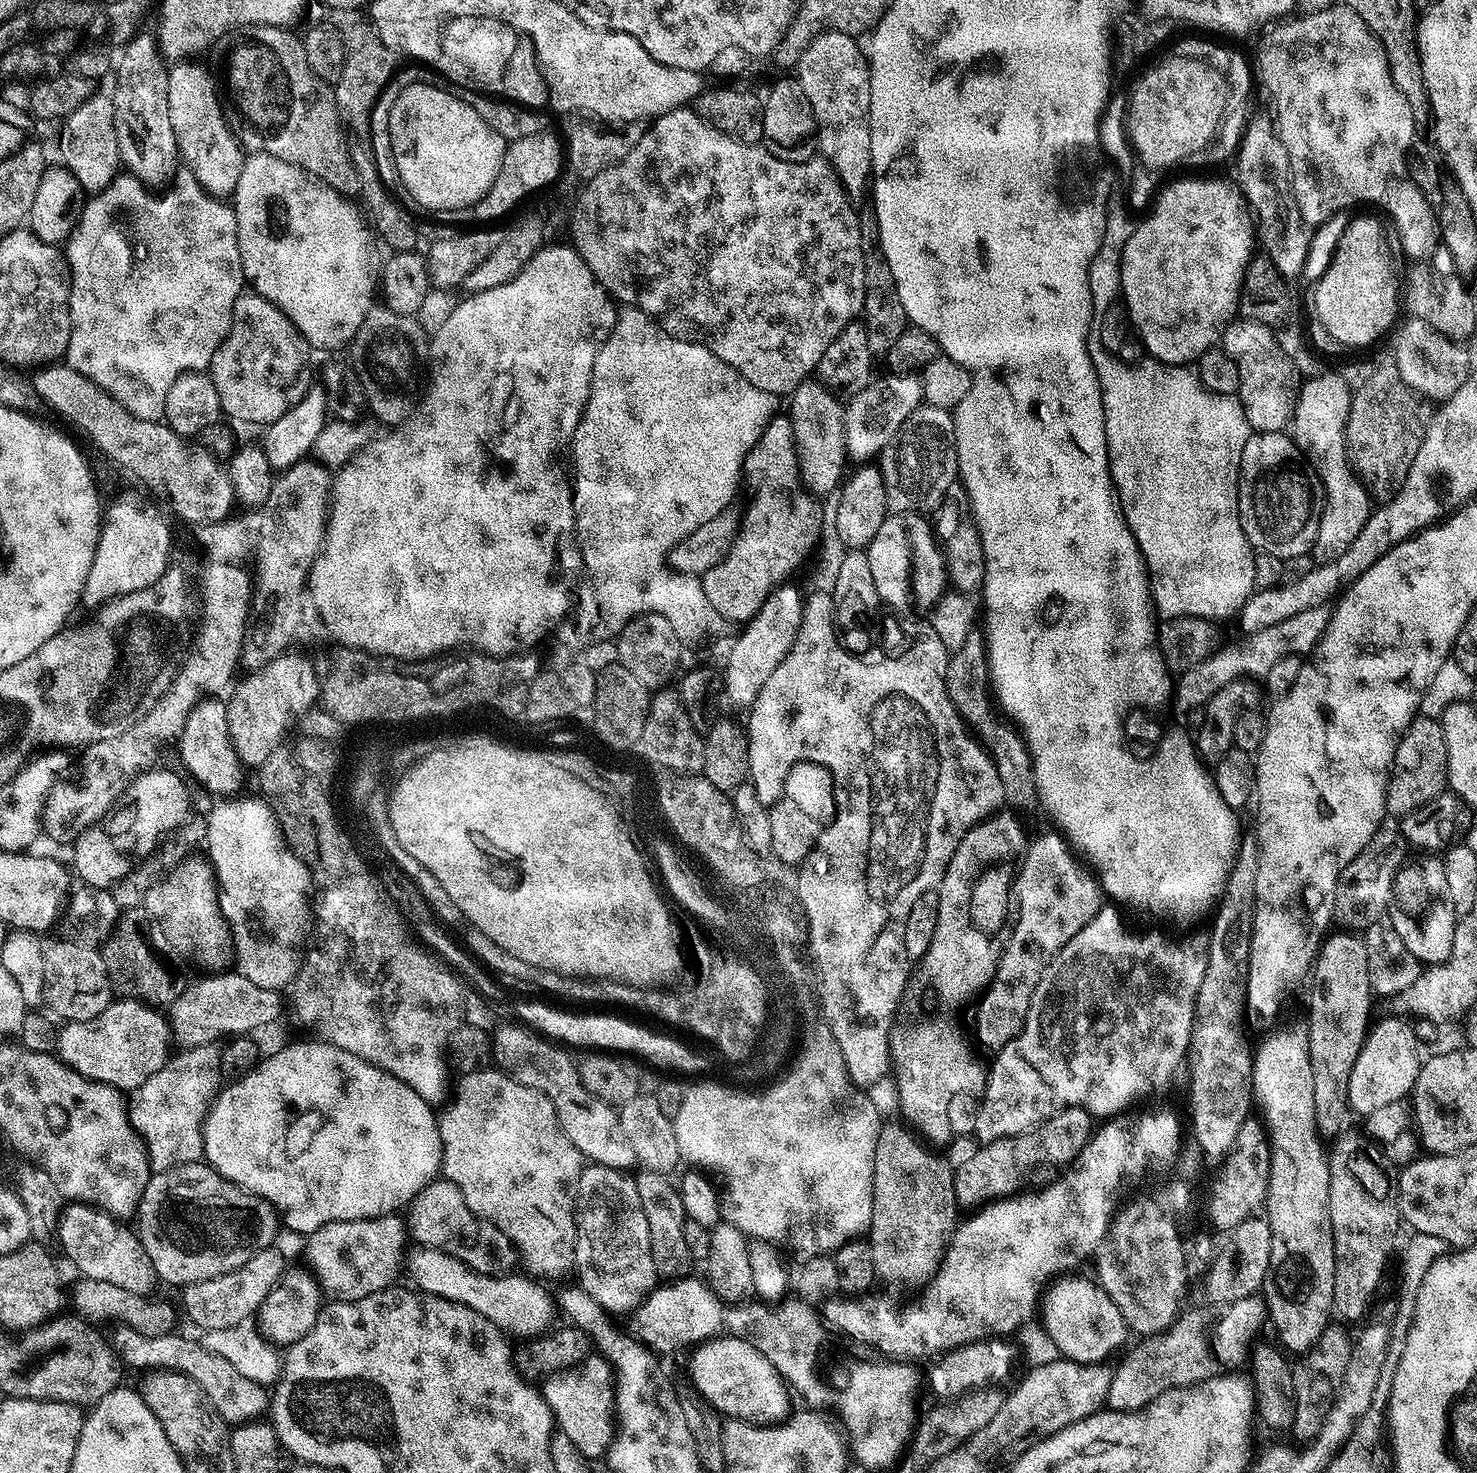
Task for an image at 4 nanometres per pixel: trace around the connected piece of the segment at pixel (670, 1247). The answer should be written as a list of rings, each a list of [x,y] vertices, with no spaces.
[[[640,1170],[634,1176],[638,1190],[638,1202],[642,1202],[642,1214],[646,1214],[646,1223],[650,1226],[650,1250],[654,1256],[657,1277],[671,1282],[689,1275],[694,1267],[686,1238],[682,1235],[682,1226],[686,1219],[679,1187],[672,1184],[663,1172]]]

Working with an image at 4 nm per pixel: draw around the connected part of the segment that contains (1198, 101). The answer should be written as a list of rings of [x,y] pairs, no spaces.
[[[1169,55],[1168,60],[1164,60],[1161,64],[1156,64],[1136,85],[1133,86],[1132,92],[1127,97],[1127,117],[1126,129],[1127,138],[1130,141],[1133,149],[1140,148],[1140,156],[1138,152],[1138,160],[1143,167],[1149,170],[1157,170],[1156,168],[1168,168],[1171,164],[1176,164],[1179,160],[1184,160],[1187,156],[1195,157],[1201,150],[1208,147],[1212,142],[1212,137],[1215,136],[1217,128],[1220,126],[1220,118],[1224,116],[1224,107],[1228,104],[1228,81],[1225,73],[1211,69],[1206,62],[1191,60],[1186,57],[1176,57]]]

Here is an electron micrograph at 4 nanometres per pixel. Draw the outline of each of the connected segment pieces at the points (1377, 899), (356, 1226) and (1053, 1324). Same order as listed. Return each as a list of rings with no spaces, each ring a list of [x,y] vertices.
[[[1381,827],[1380,831],[1366,842],[1366,846],[1342,870],[1334,894],[1332,918],[1344,930],[1363,930],[1378,922],[1389,911],[1392,903],[1392,883],[1396,872],[1406,859],[1406,841],[1395,827]]]
[[[389,1214],[375,1216],[369,1220],[339,1220],[322,1226],[317,1232],[307,1237],[308,1245],[304,1248],[304,1256],[308,1259],[307,1271],[312,1274],[320,1287],[321,1293],[330,1295],[337,1301],[366,1298],[378,1290],[389,1287],[396,1275],[401,1275],[402,1259],[405,1255],[406,1224],[399,1215]]]
[[[1068,1274],[1065,1280],[1060,1280],[1052,1289],[1042,1296],[1042,1312],[1044,1320],[1042,1327],[1048,1336],[1058,1346],[1061,1357],[1073,1360],[1079,1364],[1098,1364],[1107,1361],[1108,1355],[1120,1344],[1120,1339],[1126,1336],[1124,1319],[1118,1314],[1118,1306],[1110,1302],[1095,1279],[1083,1280],[1080,1276]]]

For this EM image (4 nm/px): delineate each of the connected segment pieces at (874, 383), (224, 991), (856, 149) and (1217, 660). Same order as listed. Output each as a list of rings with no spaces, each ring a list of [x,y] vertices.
[[[916,374],[877,375],[861,392],[855,393],[844,408],[844,451],[847,459],[868,462],[879,457],[880,452],[894,438],[898,426],[906,422],[914,410],[921,407],[924,391]]]
[[[239,970],[210,974],[204,979],[190,985],[181,996],[179,993],[166,1012],[171,1039],[176,1044],[180,1043],[181,1049],[197,1048],[215,1044],[225,1038],[252,1034],[255,1028],[264,1028],[279,1018],[281,993],[262,989],[257,983],[250,982]]]
[[[828,31],[819,35],[799,56],[794,72],[799,88],[810,104],[816,124],[819,155],[839,176],[849,197],[857,198],[871,179],[870,78],[859,41],[850,35]]]
[[[1312,612],[1294,614],[1294,618],[1286,618],[1286,622],[1241,635],[1241,640],[1233,644],[1225,643],[1212,652],[1210,658],[1198,662],[1198,666],[1190,666],[1190,670],[1179,673],[1174,684],[1174,704],[1176,700],[1177,706],[1184,712],[1203,709],[1208,700],[1214,698],[1214,694],[1218,694],[1218,690],[1230,682],[1239,678],[1265,678],[1270,668],[1286,655],[1307,657],[1322,635],[1319,627],[1312,628],[1312,618]]]

